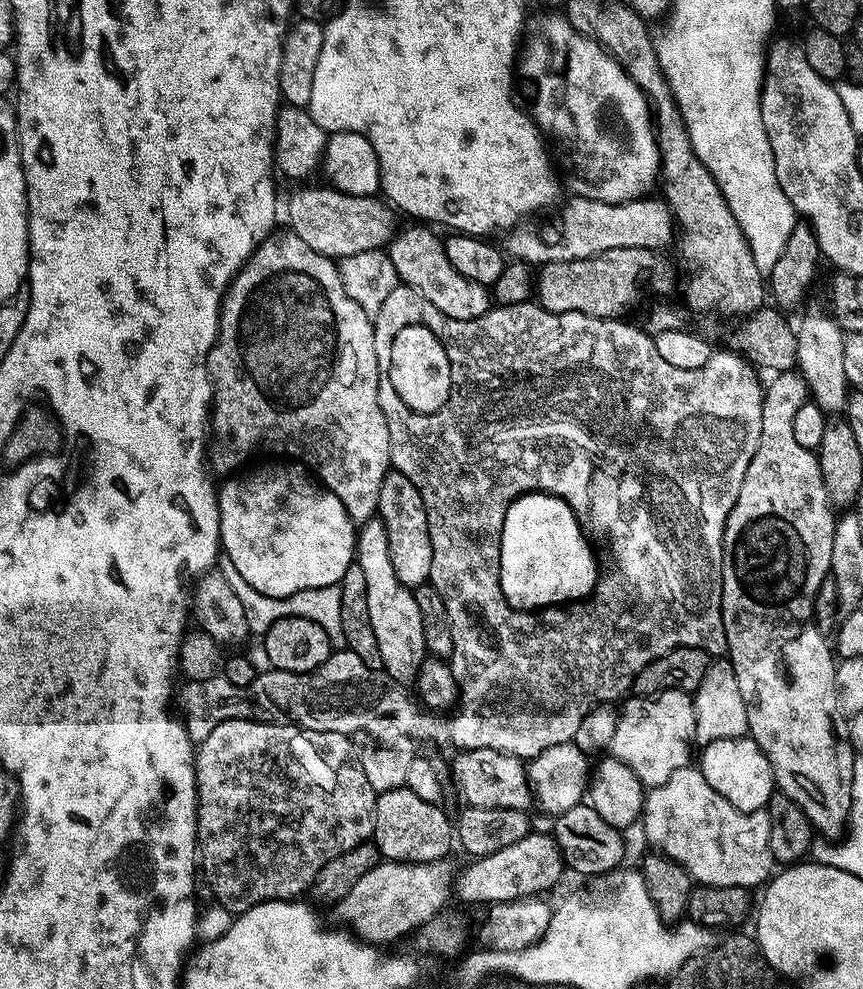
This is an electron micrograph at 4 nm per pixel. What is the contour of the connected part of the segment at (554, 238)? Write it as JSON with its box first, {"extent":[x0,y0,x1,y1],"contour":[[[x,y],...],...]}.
{"extent":[507,195,674,266],"contour":[[[573,195],[572,201],[560,212],[557,220],[541,228],[517,226],[507,233],[509,257],[533,266],[553,264],[559,260],[585,260],[606,250],[619,248],[650,248],[664,250],[674,240],[674,217],[663,199],[637,198],[621,204],[587,200]]]}

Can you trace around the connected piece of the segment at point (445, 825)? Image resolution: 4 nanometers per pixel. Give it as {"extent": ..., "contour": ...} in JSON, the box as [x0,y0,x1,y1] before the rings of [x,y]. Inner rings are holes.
{"extent":[372,787,454,864],"contour":[[[407,787],[395,788],[379,793],[376,798],[376,817],[374,818],[374,830],[372,840],[380,851],[381,857],[388,862],[401,864],[429,864],[435,860],[445,859],[449,855],[452,844],[454,848],[454,824],[448,821],[448,816],[442,810],[439,803],[431,804]]]}

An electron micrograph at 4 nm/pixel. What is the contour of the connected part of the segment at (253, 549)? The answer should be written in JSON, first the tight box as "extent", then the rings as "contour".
{"extent":[216,462,357,598],"contour":[[[268,462],[261,463],[253,472],[245,471],[243,474],[233,475],[223,485],[218,488],[216,501],[218,502],[218,514],[220,515],[220,547],[223,555],[228,555],[228,560],[232,563],[232,568],[237,572],[239,579],[244,581],[260,591],[264,595],[270,595],[278,598],[292,595],[292,590],[302,592],[304,590],[314,590],[322,586],[339,584],[340,579],[346,574],[346,570],[354,563],[356,554],[357,525],[350,518],[346,506],[332,491],[323,484],[315,475],[308,479],[308,486],[292,486],[292,470],[268,470]]]}

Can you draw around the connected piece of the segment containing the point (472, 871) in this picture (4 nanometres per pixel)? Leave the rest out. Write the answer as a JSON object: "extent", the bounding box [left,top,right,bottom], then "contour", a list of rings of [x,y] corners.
{"extent":[454,830,566,904],"contour":[[[539,830],[528,833],[526,838],[514,842],[514,846],[505,846],[502,850],[494,850],[494,854],[478,856],[467,861],[464,869],[454,876],[454,896],[464,904],[510,904],[513,900],[526,900],[548,894],[566,872],[564,855],[556,844],[555,835]]]}

